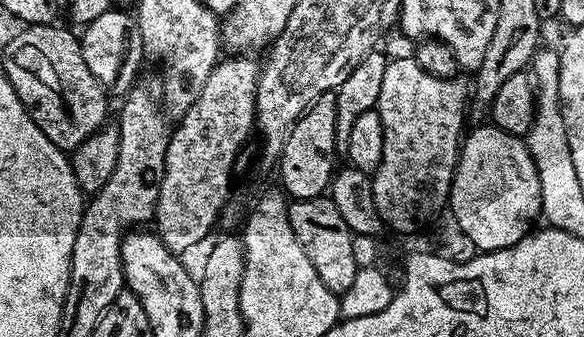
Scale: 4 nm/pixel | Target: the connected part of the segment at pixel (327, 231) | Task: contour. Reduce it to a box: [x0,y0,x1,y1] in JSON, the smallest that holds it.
[288,197,358,296]

